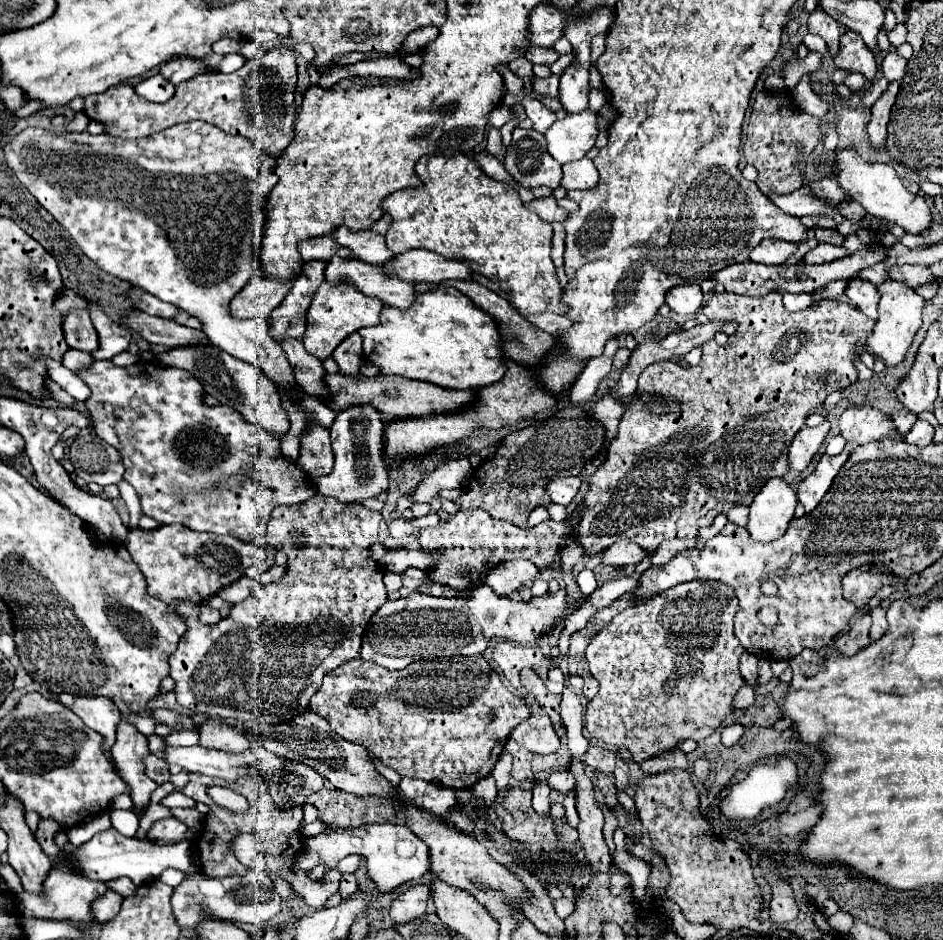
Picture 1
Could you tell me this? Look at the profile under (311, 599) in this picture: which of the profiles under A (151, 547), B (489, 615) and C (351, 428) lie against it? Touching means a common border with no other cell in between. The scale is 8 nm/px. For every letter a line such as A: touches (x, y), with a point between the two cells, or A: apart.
A: touches (187, 602)
B: touches (367, 625)
C: touches (337, 499)

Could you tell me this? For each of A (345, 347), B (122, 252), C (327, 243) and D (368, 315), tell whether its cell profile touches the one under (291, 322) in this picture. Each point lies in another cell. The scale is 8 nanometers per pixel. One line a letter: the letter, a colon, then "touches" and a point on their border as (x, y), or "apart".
A: apart
B: touches (269, 332)
C: touches (316, 260)
D: touches (308, 308)

